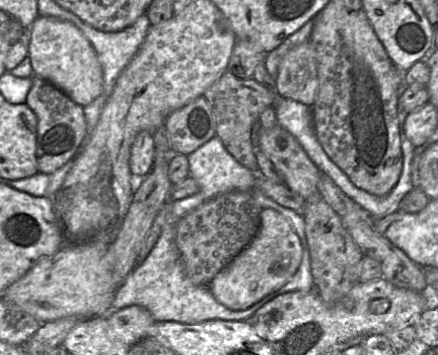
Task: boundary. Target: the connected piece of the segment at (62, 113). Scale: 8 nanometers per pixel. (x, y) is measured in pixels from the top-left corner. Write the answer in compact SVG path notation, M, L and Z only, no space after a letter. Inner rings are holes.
M32 76L32 86L25 104L37 117L36 161L38 171L51 175L74 155L86 133L83 107L75 103L52 83Z

